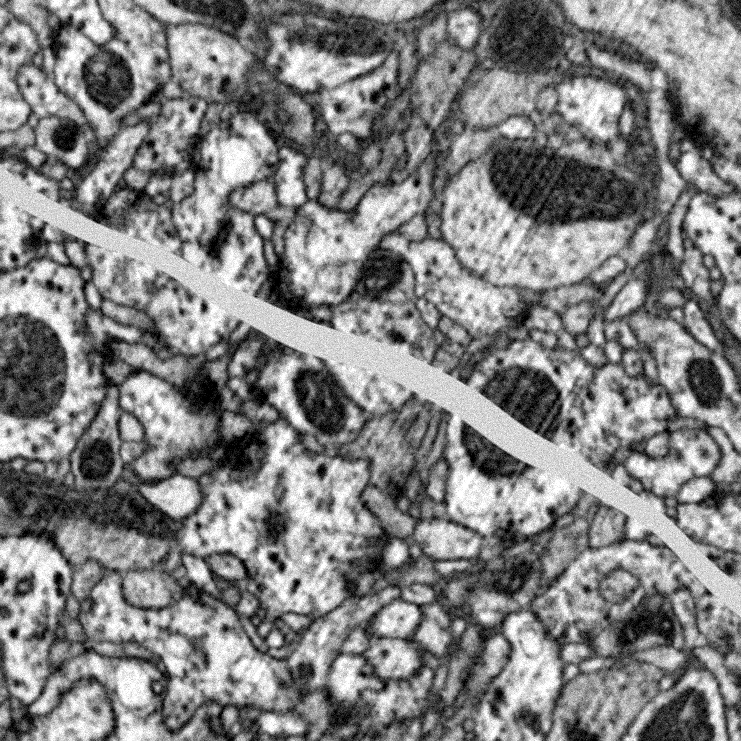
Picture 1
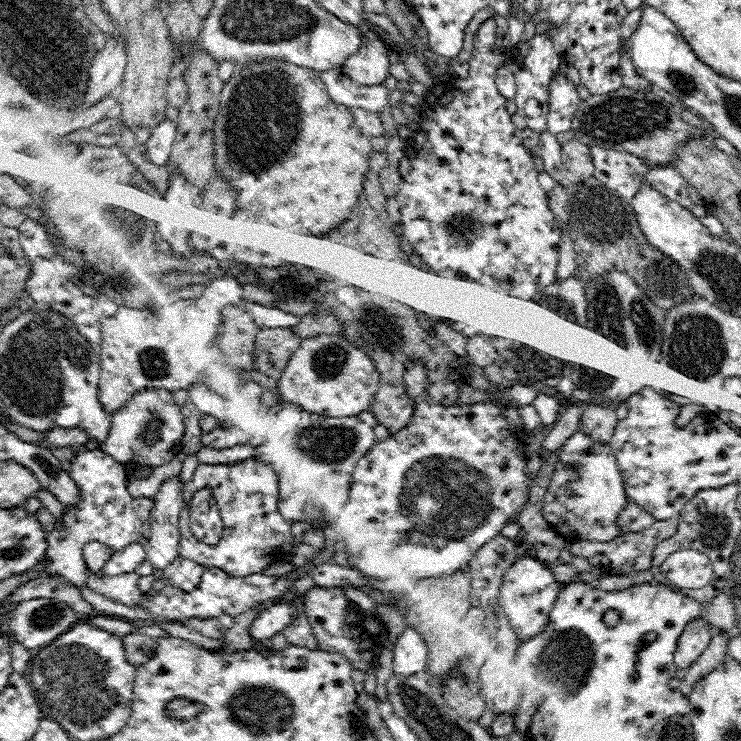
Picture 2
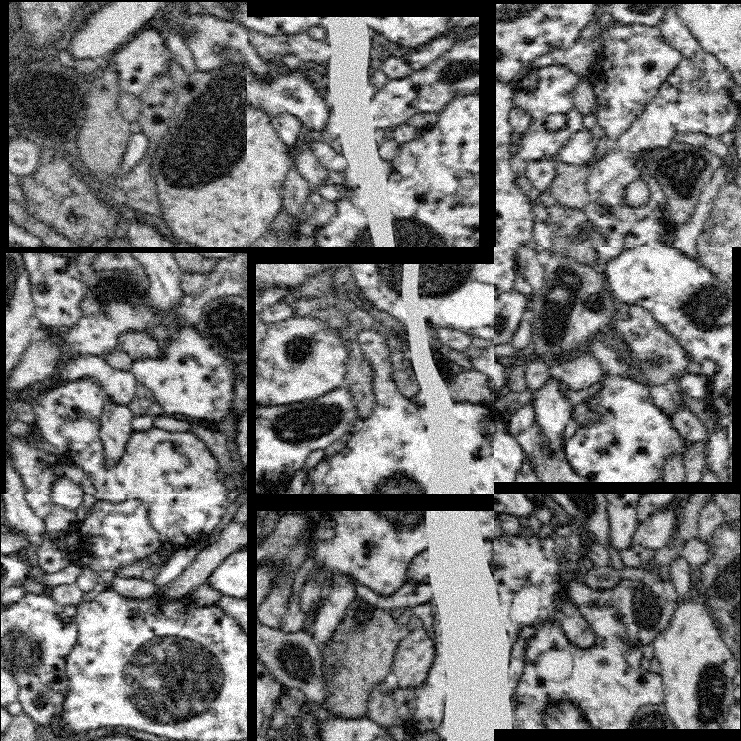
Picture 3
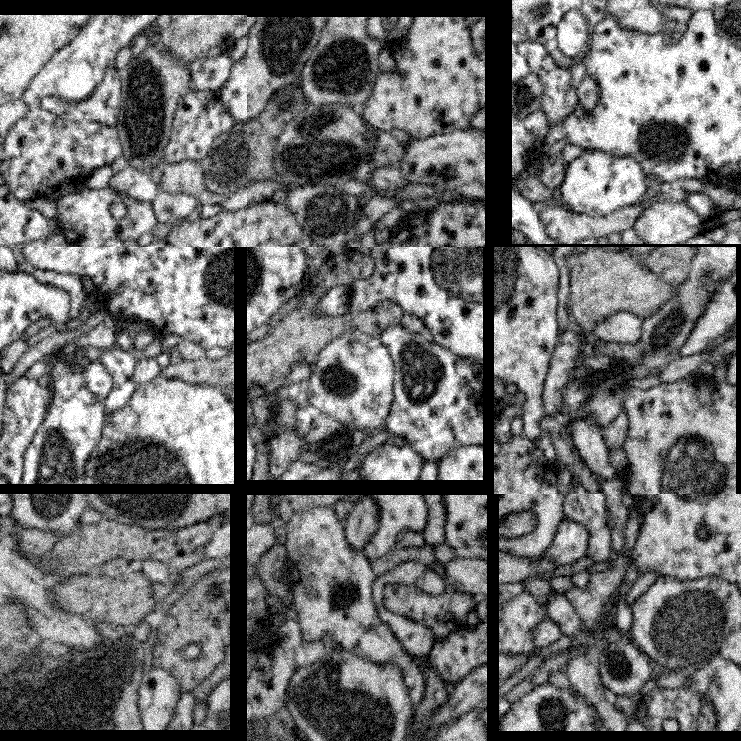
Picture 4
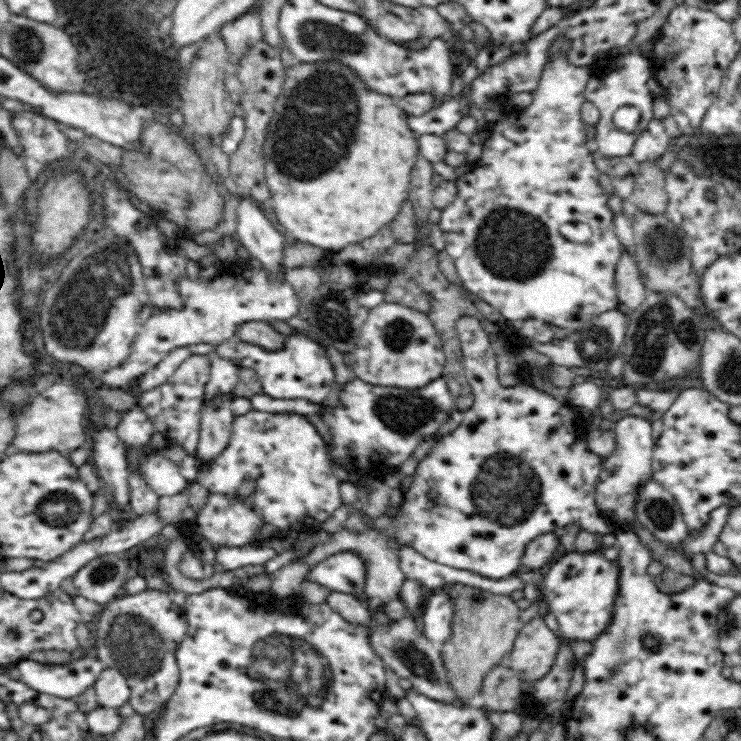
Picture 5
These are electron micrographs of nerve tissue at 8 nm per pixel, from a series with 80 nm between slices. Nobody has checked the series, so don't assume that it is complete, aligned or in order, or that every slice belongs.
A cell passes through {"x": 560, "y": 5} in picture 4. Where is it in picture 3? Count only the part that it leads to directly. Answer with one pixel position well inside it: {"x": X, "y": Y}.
{"x": 657, "y": 531}

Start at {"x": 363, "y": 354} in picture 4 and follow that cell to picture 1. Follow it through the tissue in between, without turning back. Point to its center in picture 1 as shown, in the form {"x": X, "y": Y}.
{"x": 392, "y": 340}

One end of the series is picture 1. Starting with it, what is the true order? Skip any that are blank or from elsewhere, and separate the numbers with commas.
1, 3, 5, 4, 2

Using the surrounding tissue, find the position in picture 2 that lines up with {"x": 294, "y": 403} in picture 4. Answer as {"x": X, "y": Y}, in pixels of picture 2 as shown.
{"x": 317, "y": 314}

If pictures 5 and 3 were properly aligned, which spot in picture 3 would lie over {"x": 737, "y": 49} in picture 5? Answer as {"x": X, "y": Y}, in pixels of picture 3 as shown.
{"x": 672, "y": 57}

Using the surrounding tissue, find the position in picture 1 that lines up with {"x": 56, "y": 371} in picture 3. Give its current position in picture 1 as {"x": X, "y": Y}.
{"x": 280, "y": 123}

